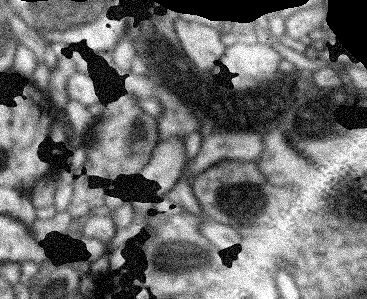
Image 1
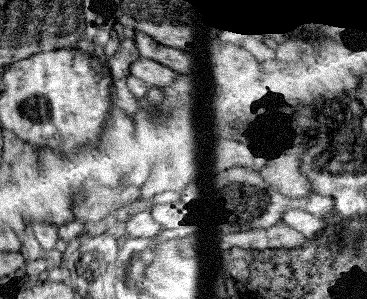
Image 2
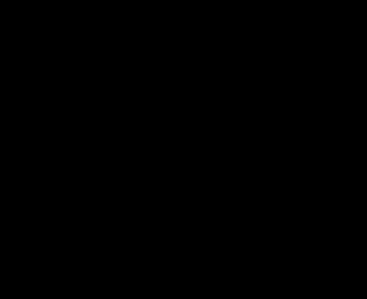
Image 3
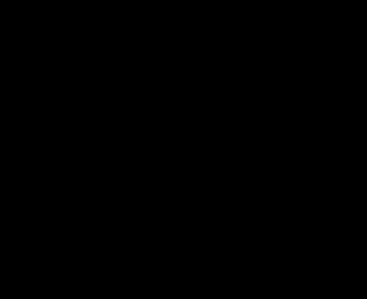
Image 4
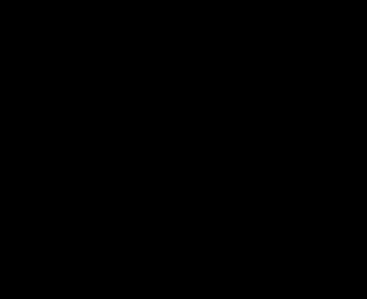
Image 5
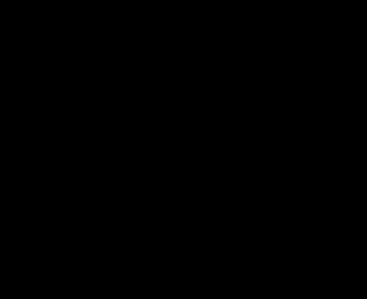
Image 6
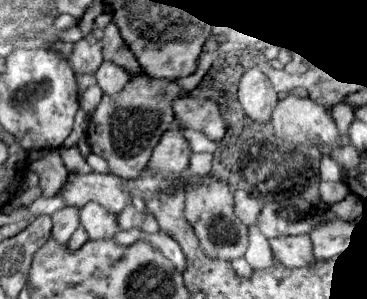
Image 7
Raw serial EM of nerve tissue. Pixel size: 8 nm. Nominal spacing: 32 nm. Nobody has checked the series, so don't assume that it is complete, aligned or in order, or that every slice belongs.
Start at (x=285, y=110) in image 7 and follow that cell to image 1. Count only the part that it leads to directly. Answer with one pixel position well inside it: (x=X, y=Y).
(x=246, y=65)

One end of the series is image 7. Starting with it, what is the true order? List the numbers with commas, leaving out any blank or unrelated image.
7, 2, 1

